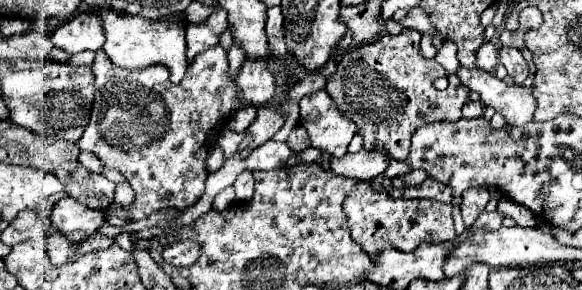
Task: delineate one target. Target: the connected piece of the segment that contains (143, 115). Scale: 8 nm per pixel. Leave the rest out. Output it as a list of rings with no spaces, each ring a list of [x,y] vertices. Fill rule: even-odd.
[[[216,45],[216,47],[210,47],[208,51],[196,55],[196,57],[194,57],[194,63],[188,65],[186,75],[184,75],[184,79],[182,79],[178,85],[172,85],[172,83],[170,83],[170,75],[168,75],[168,69],[166,69],[166,67],[152,65],[152,67],[148,67],[148,69],[122,69],[122,67],[116,67],[116,65],[104,55],[104,51],[96,51],[96,59],[94,59],[94,63],[92,63],[92,73],[94,73],[94,77],[96,77],[96,81],[94,81],[94,87],[96,87],[96,91],[94,91],[94,105],[92,105],[90,123],[86,125],[84,135],[82,135],[82,139],[78,141],[78,147],[80,147],[82,151],[92,151],[92,153],[102,161],[102,165],[108,165],[108,167],[118,169],[118,171],[128,179],[128,183],[132,185],[132,189],[134,189],[134,203],[126,209],[126,215],[124,215],[124,217],[126,217],[128,221],[140,221],[140,219],[146,219],[150,213],[160,211],[160,209],[166,209],[166,207],[174,207],[174,209],[182,211],[182,209],[192,207],[194,203],[198,203],[200,197],[204,195],[204,181],[206,181],[206,177],[208,177],[208,171],[206,171],[206,157],[208,157],[210,149],[216,145],[218,137],[222,135],[224,125],[226,125],[226,121],[228,121],[228,115],[234,113],[236,85],[234,85],[234,81],[232,81],[230,75],[228,75],[226,51],[224,51],[220,45]],[[172,195],[174,195],[178,201],[170,201]]]

